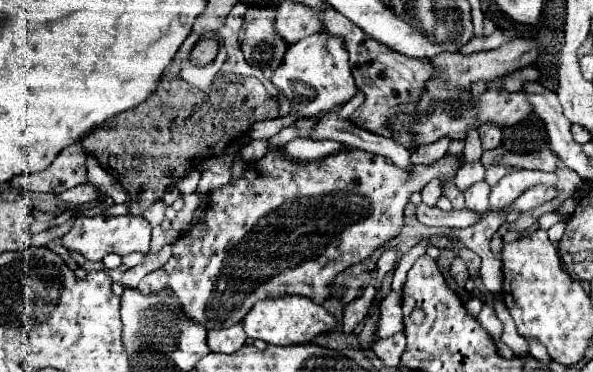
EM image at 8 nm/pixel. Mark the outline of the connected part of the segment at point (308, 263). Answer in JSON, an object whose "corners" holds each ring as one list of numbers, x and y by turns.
{"corners":[[271,149,259,161,251,163,235,183,215,187,215,189,209,191,211,197,209,197,209,205,205,209,203,225,197,225,189,233,183,233,181,239,177,239,173,243,173,259,169,259,169,263,163,269,145,275,139,281,137,289,143,295,153,295,155,291,169,291,175,297,177,307,185,313,185,317,205,325,205,329,225,329,225,327,231,327,231,325,243,321,243,317,251,311,251,307,261,299,275,299,275,297,285,297,285,295,303,295,303,297,309,297,311,301,315,301,317,305,323,305,323,301,331,297,331,285,335,283,339,273,343,273,347,267,371,257,375,249,383,247,385,243,389,243,391,239,395,239,401,233,403,209,405,209,411,193,421,191,435,177,443,179,447,175,455,175,457,169,459,169,457,159,447,157,447,155,441,161,437,161,435,165,427,165,427,167,425,165,415,165,415,175,407,175,405,171,399,171,399,167,387,165,385,157,375,155,375,153,367,153,367,151,361,151,361,149,345,149,345,151,339,151,339,153,327,155,323,159,315,159,315,161,293,161,281,149]]}

